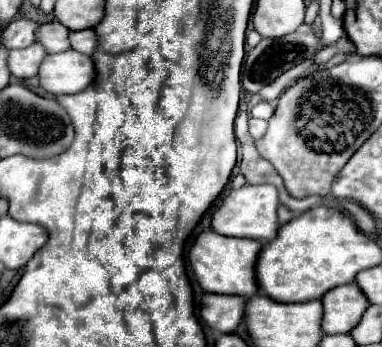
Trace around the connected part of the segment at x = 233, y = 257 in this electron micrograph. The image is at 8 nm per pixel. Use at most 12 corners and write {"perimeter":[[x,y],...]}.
{"perimeter":[[199,233],[189,263],[203,291],[251,297],[263,243]]}

